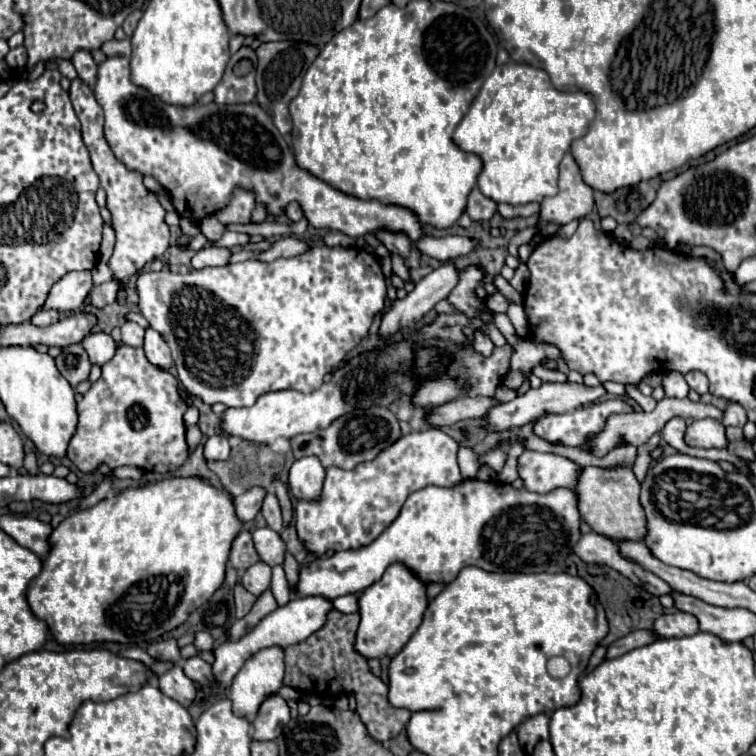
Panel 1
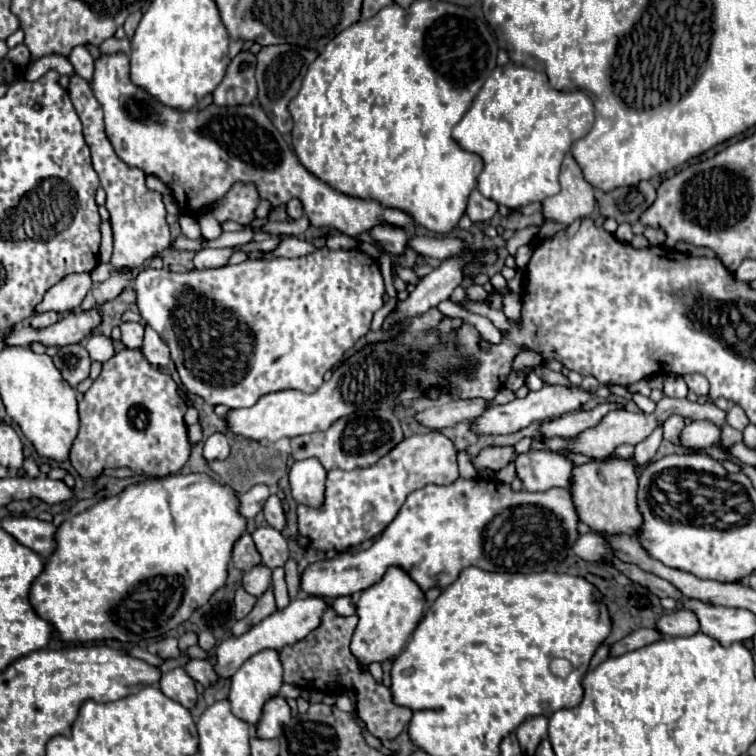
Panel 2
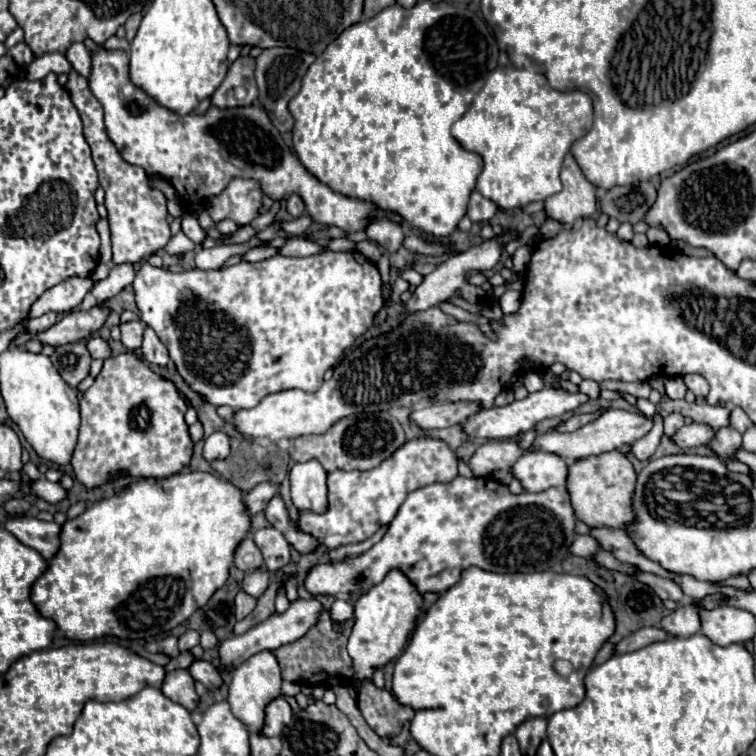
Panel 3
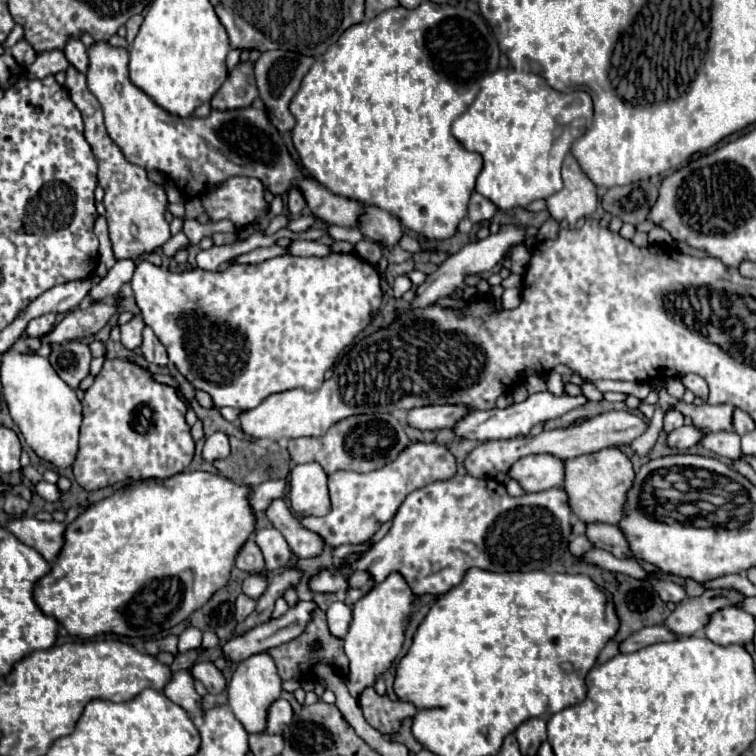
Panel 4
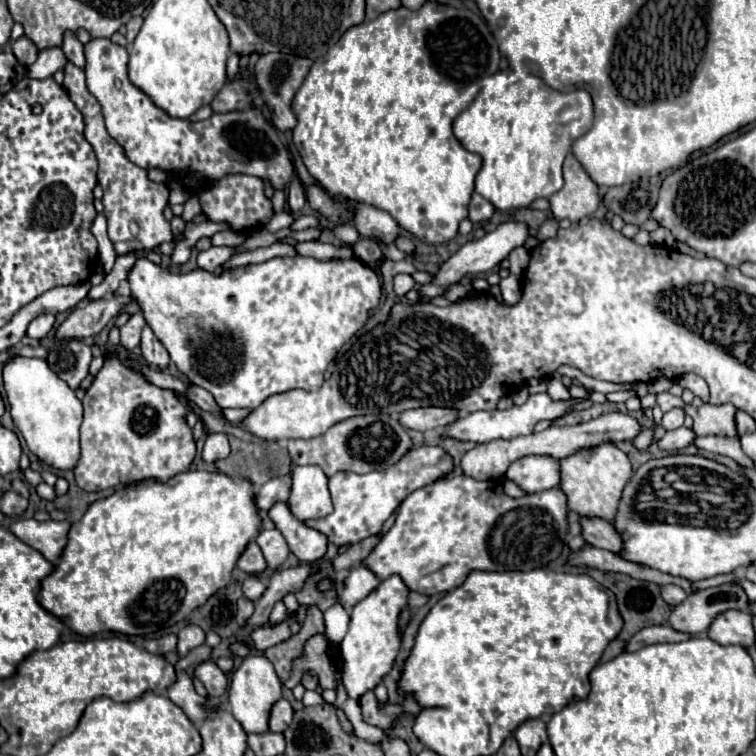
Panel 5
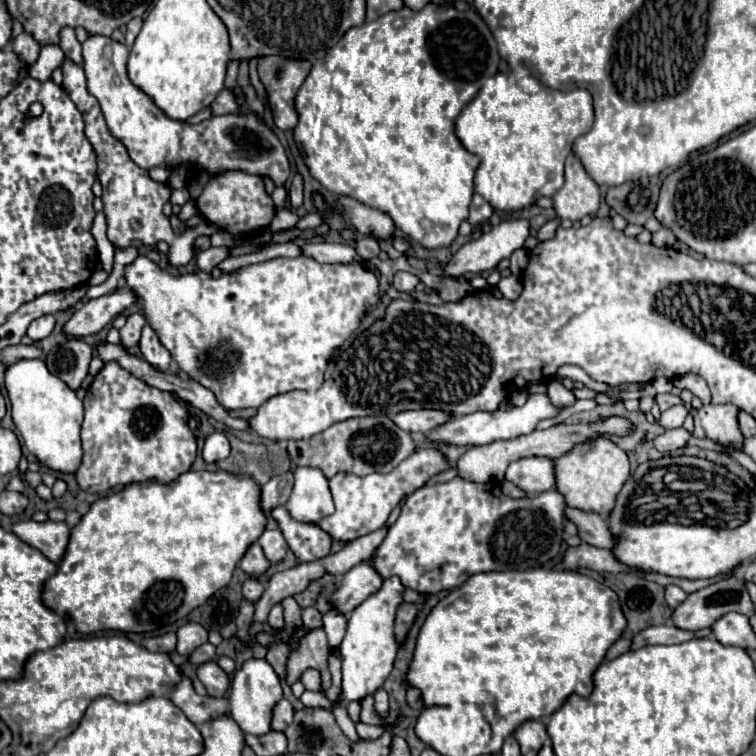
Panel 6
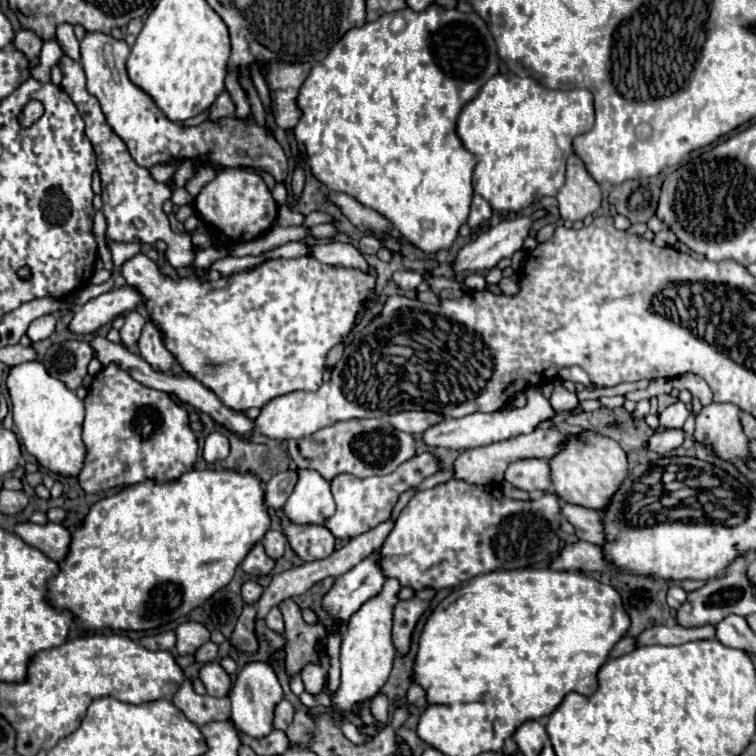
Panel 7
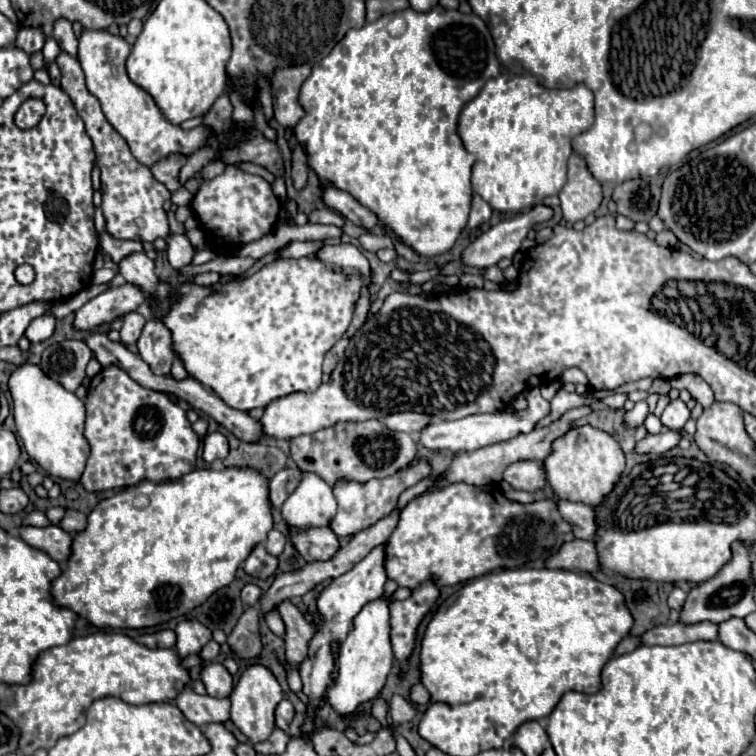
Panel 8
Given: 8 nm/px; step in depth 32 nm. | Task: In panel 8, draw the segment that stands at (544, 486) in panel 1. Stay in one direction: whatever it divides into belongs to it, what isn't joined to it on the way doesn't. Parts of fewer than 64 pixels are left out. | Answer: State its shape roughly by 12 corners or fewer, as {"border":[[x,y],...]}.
{"border":[[542,462],[510,464],[502,480],[536,492],[546,484]]}

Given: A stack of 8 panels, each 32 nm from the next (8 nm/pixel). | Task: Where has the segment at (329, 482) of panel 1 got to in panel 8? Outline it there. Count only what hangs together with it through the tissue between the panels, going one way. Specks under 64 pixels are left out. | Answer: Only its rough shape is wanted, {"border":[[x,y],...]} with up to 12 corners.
{"border":[[426,462],[366,484],[338,482],[342,538],[392,512],[406,488],[430,474]]}

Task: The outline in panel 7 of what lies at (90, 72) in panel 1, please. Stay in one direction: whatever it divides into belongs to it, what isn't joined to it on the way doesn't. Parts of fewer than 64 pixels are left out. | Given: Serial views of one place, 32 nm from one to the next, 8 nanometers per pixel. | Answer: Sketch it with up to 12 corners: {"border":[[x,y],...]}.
{"border":[[58,24],[56,40],[64,54],[80,60],[80,42],[72,24]]}

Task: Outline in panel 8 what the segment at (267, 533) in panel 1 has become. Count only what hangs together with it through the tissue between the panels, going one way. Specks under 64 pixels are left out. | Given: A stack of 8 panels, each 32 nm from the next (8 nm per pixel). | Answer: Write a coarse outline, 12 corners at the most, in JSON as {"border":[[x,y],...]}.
{"border":[[270,530],[266,550],[278,556],[284,550],[286,536]]}

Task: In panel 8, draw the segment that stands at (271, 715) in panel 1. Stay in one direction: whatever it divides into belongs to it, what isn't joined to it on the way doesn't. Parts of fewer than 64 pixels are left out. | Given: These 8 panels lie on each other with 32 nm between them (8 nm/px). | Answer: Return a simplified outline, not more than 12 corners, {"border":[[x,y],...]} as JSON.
{"border":[[282,700],[276,708],[276,726],[288,730],[294,706]]}

